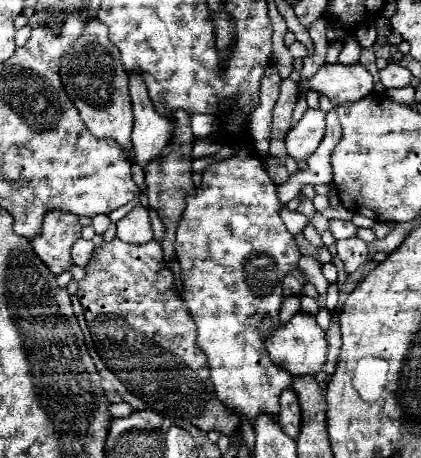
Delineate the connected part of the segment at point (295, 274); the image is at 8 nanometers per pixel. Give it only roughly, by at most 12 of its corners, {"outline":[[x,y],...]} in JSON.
{"outline":[[298,269],[284,279],[284,297],[302,293],[306,279]]}

